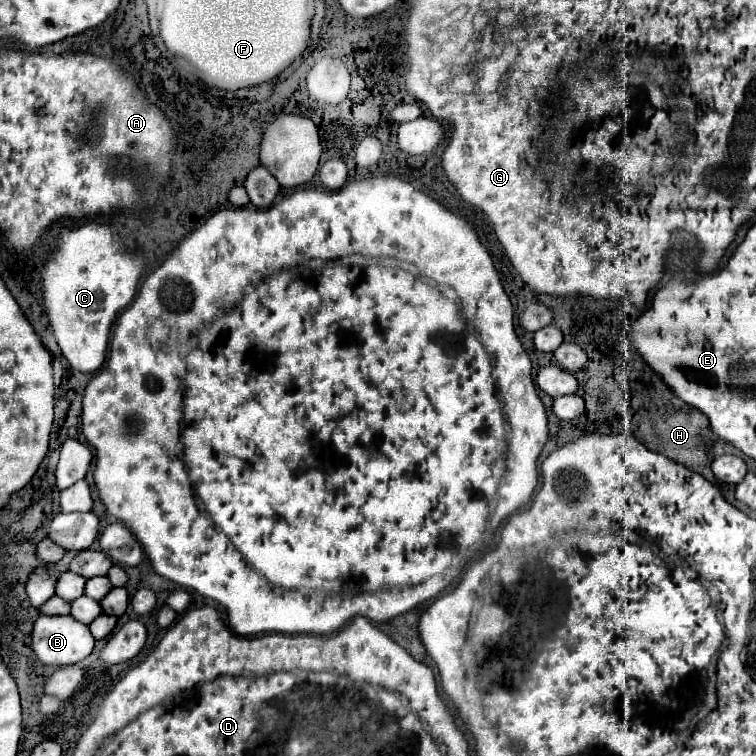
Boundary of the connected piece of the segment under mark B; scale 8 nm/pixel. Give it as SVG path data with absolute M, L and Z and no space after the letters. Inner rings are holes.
M39 616L31 632L31 648L47 666L71 666L85 660L95 638L89 626L71 616Z

